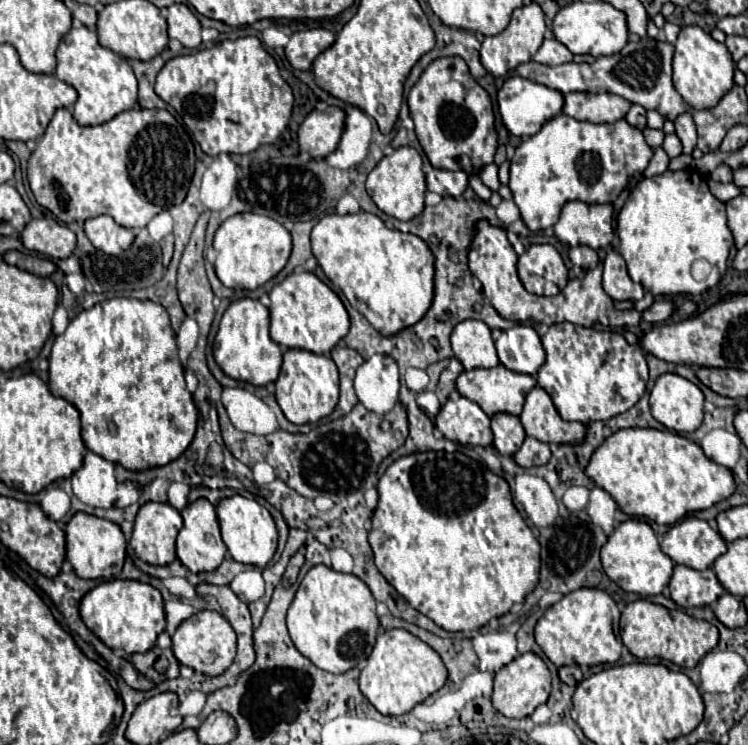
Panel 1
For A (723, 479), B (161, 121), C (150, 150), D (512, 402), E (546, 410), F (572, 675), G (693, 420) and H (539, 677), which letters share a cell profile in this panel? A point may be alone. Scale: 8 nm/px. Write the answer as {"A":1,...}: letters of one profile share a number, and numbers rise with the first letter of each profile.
{"A":1,"B":2,"C":2,"D":3,"E":4,"F":5,"G":6,"H":7}

